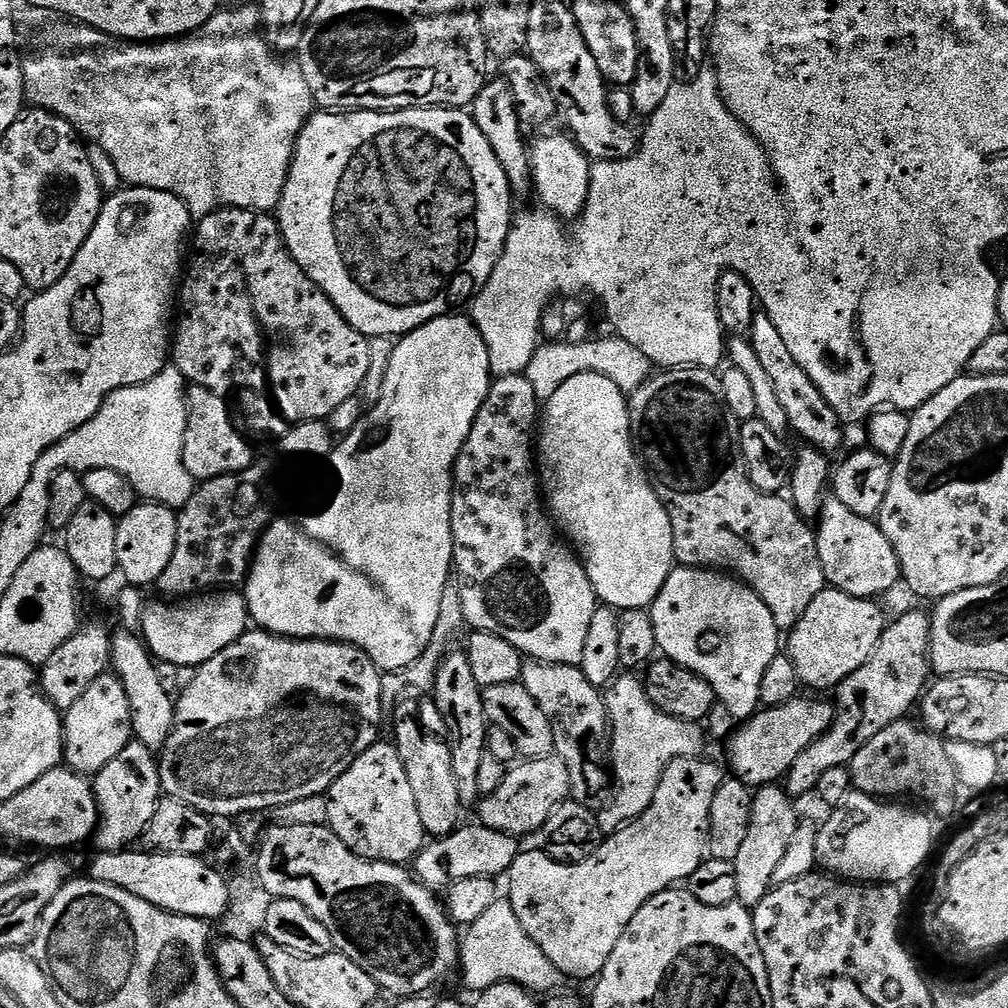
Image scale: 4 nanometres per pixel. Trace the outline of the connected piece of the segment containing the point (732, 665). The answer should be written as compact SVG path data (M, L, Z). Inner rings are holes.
M675 567L650 611L657 649L670 661L710 682L717 699L738 722L761 709L762 676L780 654L780 629L751 587L713 569Z

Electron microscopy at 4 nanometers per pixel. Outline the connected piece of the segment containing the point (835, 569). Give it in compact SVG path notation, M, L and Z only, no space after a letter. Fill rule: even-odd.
M835 496L825 497L815 533L825 583L829 587L850 594L851 597L877 599L901 583L898 556L879 525L869 517L854 514Z

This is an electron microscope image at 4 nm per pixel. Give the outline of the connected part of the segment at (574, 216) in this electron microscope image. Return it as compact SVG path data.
M571 135L544 136L541 140L531 141L530 167L534 190L540 194L545 209L564 222L576 222L584 215L591 194L593 161L576 144Z

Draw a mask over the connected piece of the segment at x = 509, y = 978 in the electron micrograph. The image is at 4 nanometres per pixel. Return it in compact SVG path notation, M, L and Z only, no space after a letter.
M506 898L496 899L494 906L490 906L490 910L484 911L478 917L478 922L467 925L460 942L459 965L462 967L462 972L464 968L464 984L472 994L485 992L490 986L505 982L520 984L533 994L541 994L540 992L552 994L563 989L560 987L566 983L564 973L558 970L558 966L554 966L554 962L550 962L550 958L546 958L538 942L534 942L534 938L530 938L530 934L522 930L522 922L518 922L518 914L514 914L514 906Z

